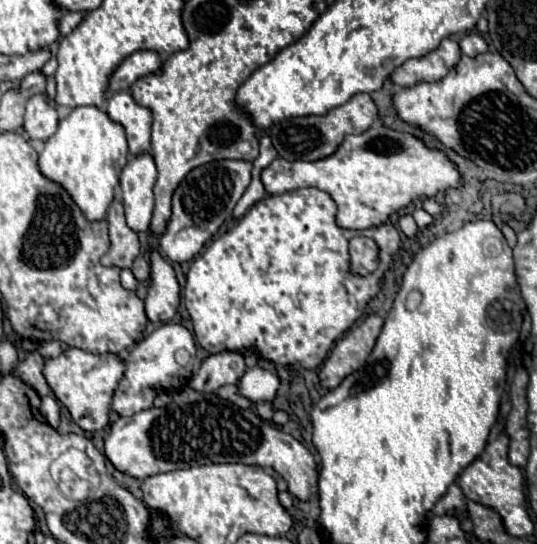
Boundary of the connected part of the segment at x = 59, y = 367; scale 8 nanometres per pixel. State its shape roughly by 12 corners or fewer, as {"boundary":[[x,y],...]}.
{"boundary":[[68,348],[44,376],[84,432],[110,422],[126,364]]}

